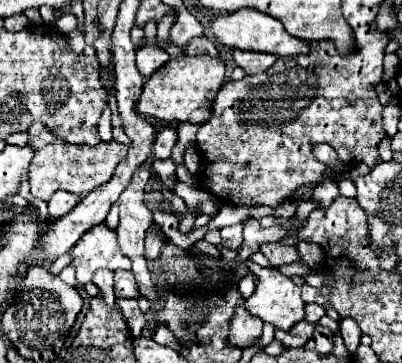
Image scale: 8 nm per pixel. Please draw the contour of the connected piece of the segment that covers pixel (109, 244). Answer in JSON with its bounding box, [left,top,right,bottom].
[71,224,131,282]

